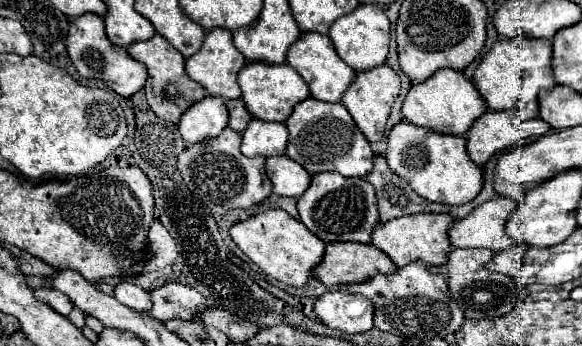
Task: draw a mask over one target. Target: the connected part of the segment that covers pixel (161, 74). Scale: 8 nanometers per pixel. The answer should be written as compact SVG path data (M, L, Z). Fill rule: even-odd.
M151 37L147 41L137 41L133 45L127 47L129 55L141 63L147 65L149 69L149 79L145 83L145 95L147 95L147 103L149 107L157 113L157 117L171 121L171 123L179 123L181 115L197 101L201 101L207 91L203 89L203 85L199 85L197 81L193 81L187 71L185 71L185 57L181 53L177 53L173 49L173 45L165 39L165 37Z

